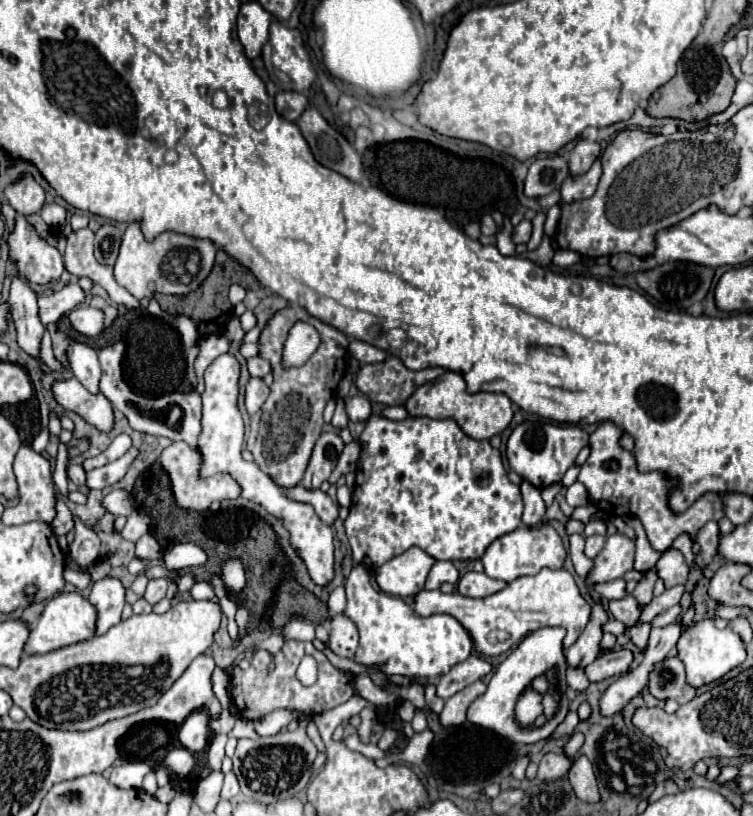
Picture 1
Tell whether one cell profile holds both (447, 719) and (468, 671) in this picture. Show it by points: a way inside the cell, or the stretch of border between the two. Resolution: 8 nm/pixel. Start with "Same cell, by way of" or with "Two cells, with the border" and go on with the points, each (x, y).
Two cells, with the border (445, 700), (452, 697), (452, 695), (456, 695), (456, 693), (465, 689), (468, 685), (482, 680)

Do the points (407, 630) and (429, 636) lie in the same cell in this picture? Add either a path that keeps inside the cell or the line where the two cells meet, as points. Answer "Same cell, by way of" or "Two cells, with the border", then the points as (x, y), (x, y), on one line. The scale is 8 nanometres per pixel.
Same cell, by way of (421, 631)

